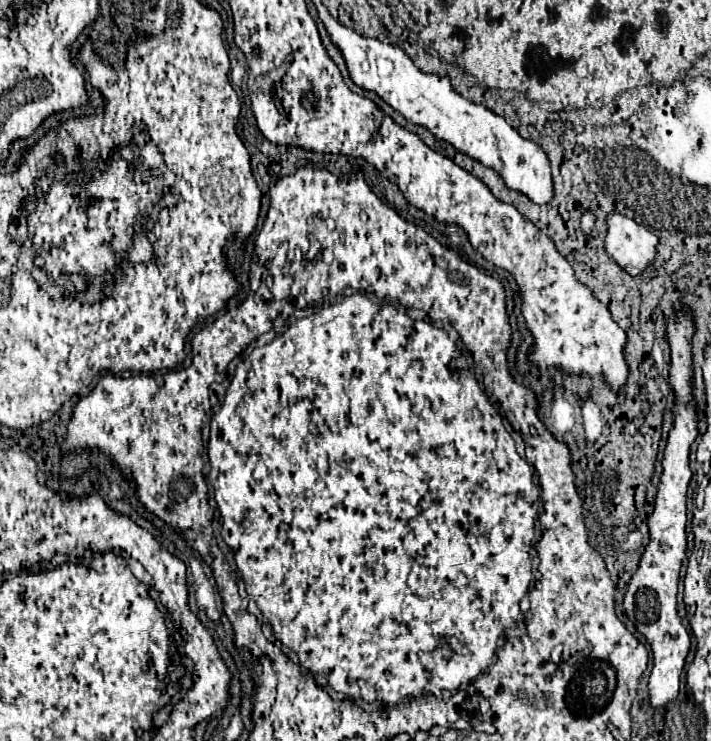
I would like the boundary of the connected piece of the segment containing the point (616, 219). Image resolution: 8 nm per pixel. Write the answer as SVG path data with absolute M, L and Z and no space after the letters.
M621 213L607 215L605 251L629 275L639 275L653 259L659 239L643 225Z

